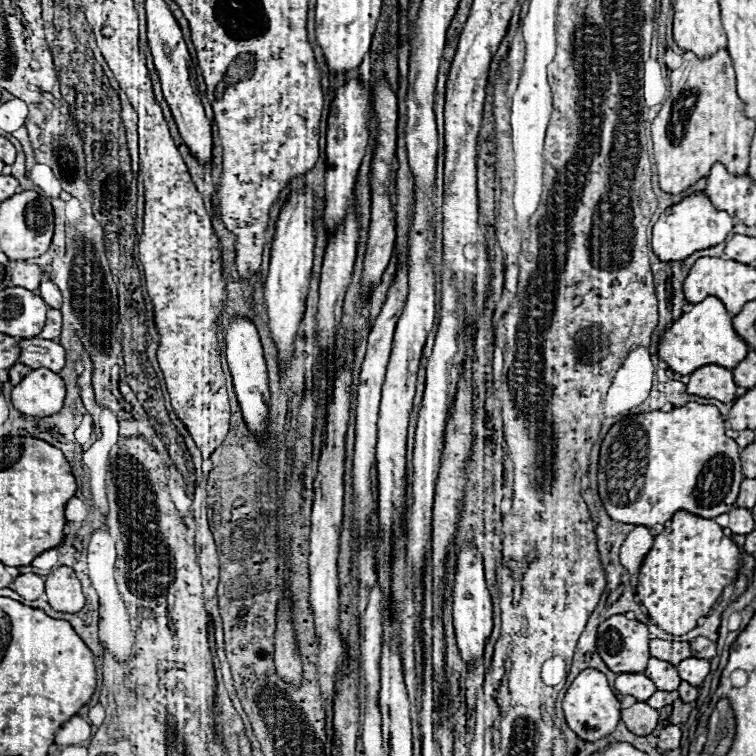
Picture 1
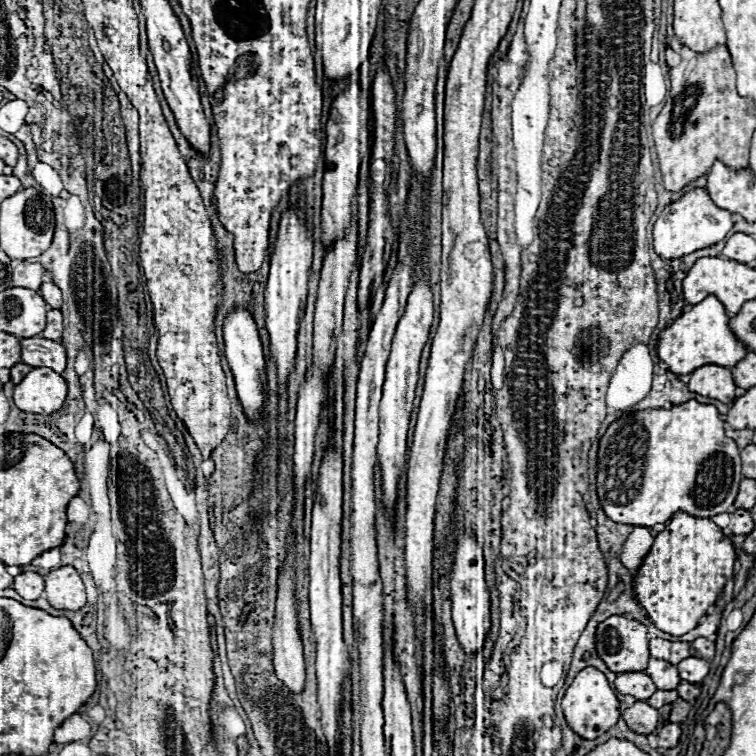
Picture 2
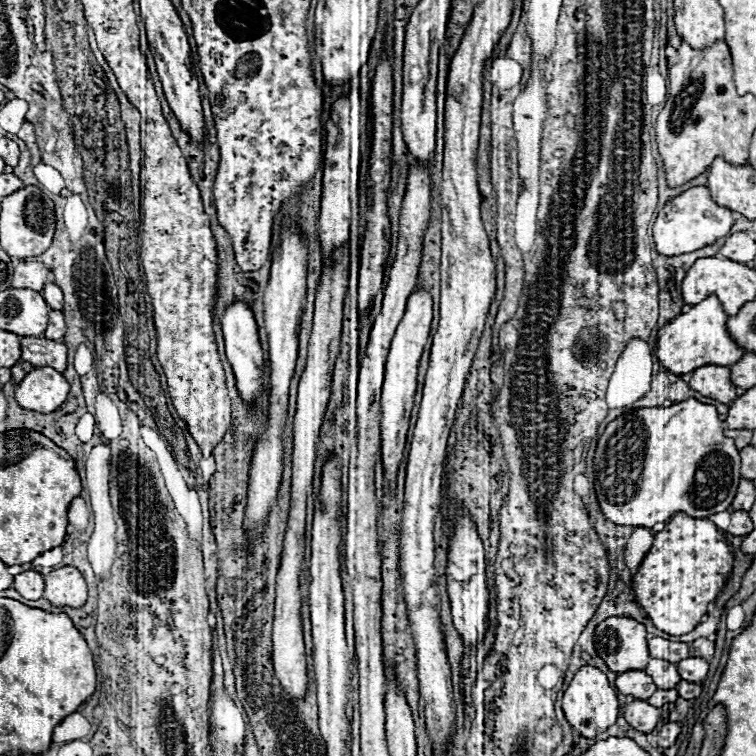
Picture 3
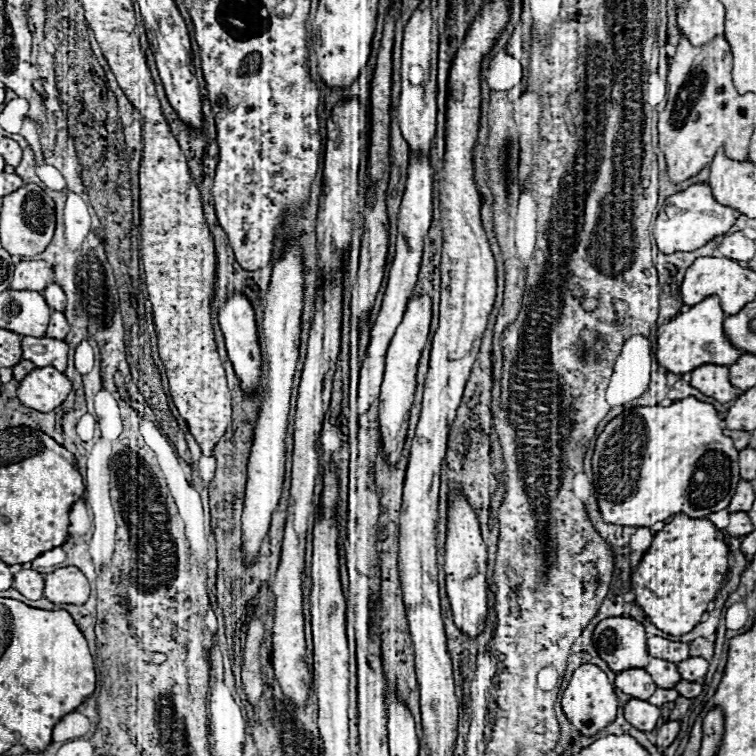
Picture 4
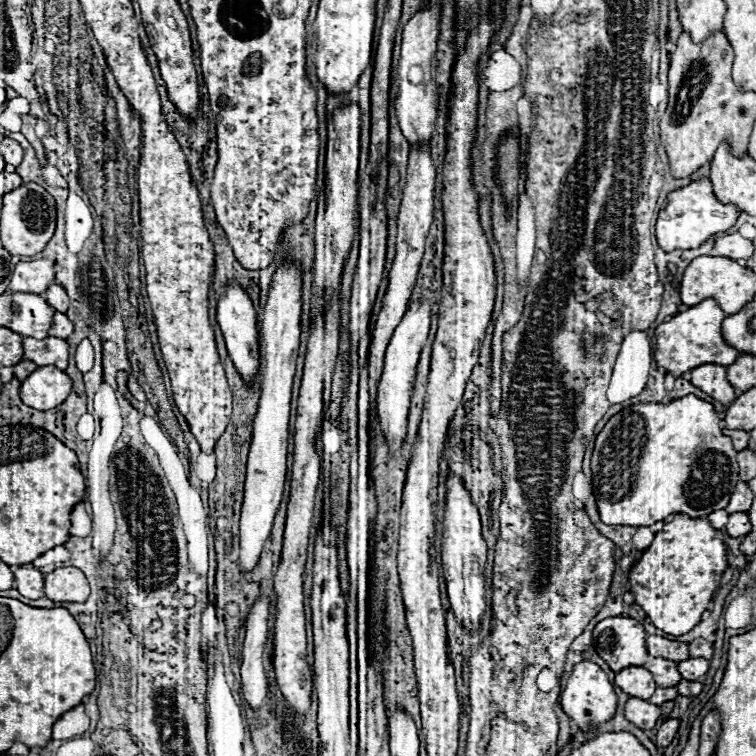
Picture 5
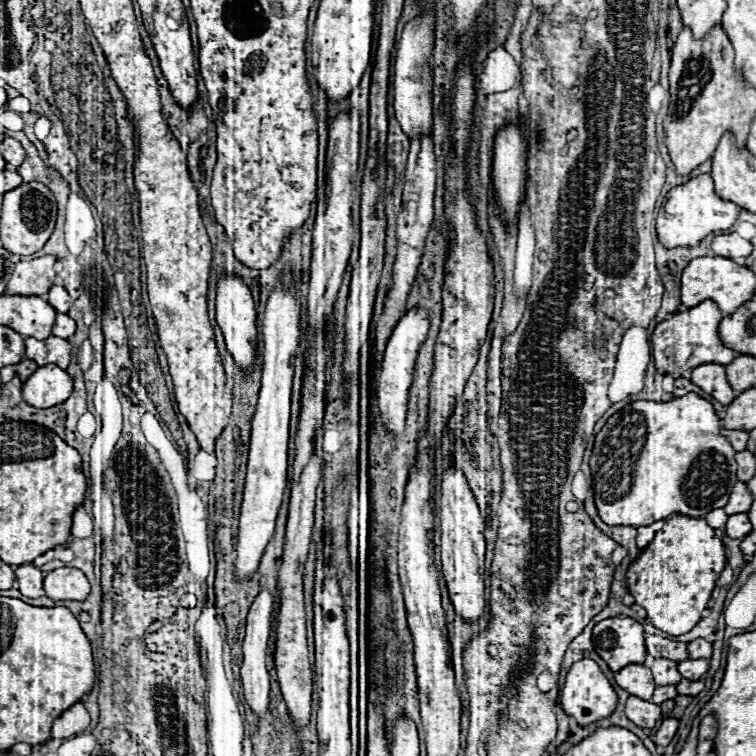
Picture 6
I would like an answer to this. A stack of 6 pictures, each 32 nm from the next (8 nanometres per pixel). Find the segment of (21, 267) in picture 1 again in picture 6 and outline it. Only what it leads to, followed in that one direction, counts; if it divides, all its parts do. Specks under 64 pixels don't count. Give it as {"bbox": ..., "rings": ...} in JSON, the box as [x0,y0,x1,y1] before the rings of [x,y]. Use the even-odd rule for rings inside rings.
{"bbox":[8,256,56,296],"rings":[[[40,256],[32,260],[22,260],[16,264],[12,278],[8,280],[8,296],[40,296],[46,294],[56,278],[56,258]]]}

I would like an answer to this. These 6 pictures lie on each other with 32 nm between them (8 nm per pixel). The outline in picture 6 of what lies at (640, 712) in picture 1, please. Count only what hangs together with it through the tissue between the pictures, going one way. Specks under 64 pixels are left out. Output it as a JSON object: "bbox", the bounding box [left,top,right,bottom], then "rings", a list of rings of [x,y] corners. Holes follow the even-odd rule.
{"bbox":[626,696,660,728],"rings":[[[630,696],[626,702],[626,716],[640,728],[654,728],[660,718],[660,706],[636,696]]]}

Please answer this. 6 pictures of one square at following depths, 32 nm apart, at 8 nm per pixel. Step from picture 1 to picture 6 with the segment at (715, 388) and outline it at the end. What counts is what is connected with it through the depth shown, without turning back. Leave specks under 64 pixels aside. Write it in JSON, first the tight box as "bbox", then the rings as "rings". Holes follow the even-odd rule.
{"bbox":[692,364,736,406],"rings":[[[700,364],[700,368],[692,370],[692,382],[724,406],[736,398],[736,392],[726,380],[726,370],[720,364]]]}

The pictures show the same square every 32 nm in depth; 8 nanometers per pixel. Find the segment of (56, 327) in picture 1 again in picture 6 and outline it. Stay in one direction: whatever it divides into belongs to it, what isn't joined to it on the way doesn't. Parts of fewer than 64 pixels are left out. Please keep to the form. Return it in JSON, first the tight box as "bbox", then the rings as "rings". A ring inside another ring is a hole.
{"bbox":[52,314,76,336],"rings":[[[58,314],[56,324],[52,328],[52,336],[72,336],[76,332],[76,322],[68,314]]]}

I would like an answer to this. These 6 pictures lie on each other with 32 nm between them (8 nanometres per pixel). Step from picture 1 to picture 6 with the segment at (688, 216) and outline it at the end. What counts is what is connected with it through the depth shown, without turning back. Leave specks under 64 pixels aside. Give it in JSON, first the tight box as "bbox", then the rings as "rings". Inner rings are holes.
{"bbox":[656,174,740,248],"rings":[[[700,174],[694,176],[684,184],[672,188],[668,192],[668,200],[664,204],[664,212],[658,214],[656,222],[656,232],[660,242],[666,248],[676,248],[676,246],[692,246],[698,244],[706,234],[714,230],[726,230],[730,228],[736,218],[738,218],[740,208],[728,200],[722,200],[716,190],[710,174]]]}

